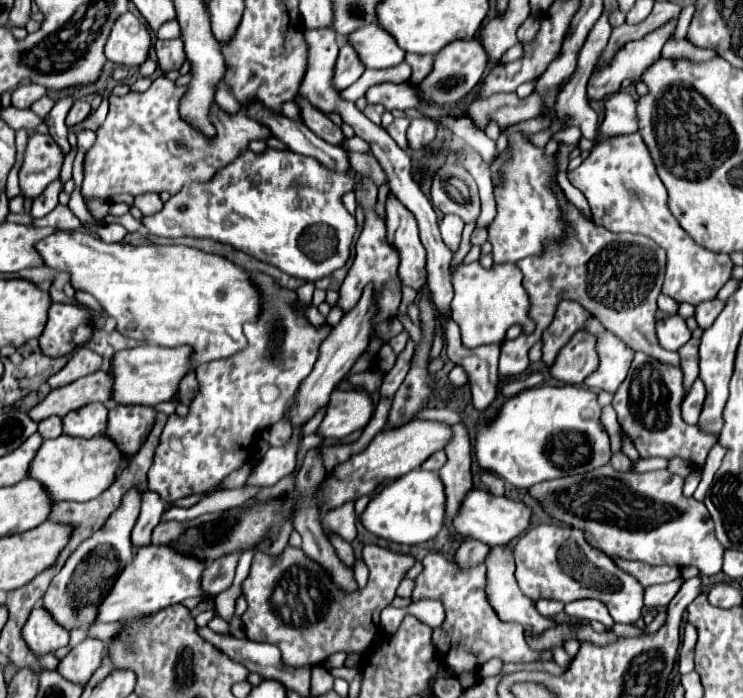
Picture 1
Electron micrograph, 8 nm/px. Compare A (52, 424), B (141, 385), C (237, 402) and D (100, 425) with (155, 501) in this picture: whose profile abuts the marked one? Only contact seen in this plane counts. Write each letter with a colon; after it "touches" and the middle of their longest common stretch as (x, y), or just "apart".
A: apart
B: apart
C: touches (158, 494)
D: apart

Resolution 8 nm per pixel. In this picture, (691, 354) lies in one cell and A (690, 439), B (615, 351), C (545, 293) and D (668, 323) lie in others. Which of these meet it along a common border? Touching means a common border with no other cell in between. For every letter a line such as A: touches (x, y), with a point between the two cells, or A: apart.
A: touches (682, 380)
B: apart
C: touches (679, 358)
D: touches (683, 344)

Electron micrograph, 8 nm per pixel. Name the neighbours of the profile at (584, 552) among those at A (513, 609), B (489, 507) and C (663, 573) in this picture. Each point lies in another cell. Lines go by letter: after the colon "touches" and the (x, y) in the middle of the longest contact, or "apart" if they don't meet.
A: touches (516, 579)
B: touches (523, 532)
C: touches (625, 573)

